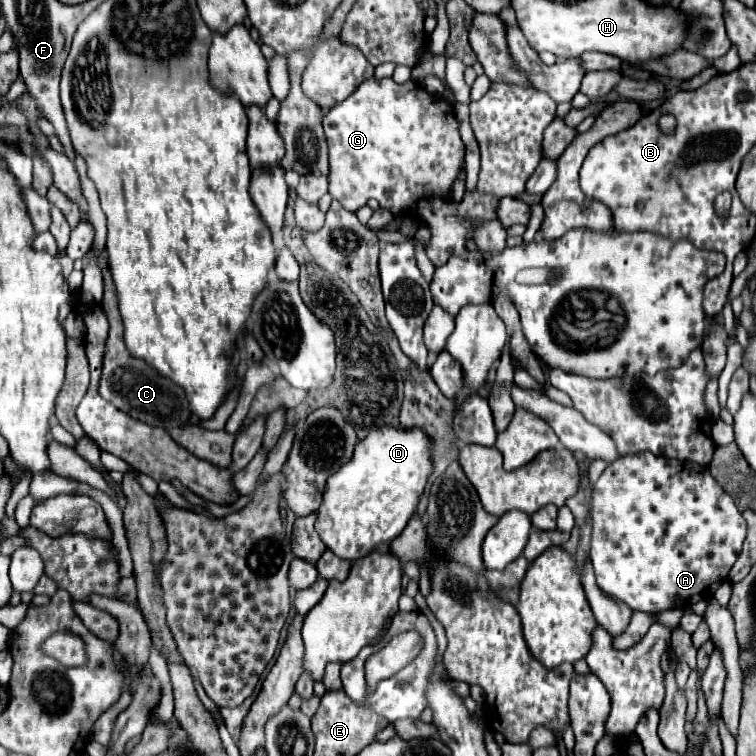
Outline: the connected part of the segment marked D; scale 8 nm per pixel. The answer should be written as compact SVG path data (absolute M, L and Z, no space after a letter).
M396 427L376 429L356 445L350 463L328 479L318 509L316 531L334 555L356 561L402 533L432 471L428 445L428 437L420 429L402 431Z

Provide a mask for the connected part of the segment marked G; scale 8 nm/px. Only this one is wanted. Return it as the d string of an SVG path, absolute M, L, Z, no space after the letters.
M370 79L364 81L348 99L332 107L324 115L324 133L328 139L328 155L330 155L330 195L338 199L348 211L358 211L366 205L368 199L380 201L380 205L394 215L410 209L416 203L416 215L430 227L432 239L426 255L430 261L440 267L444 265L450 255L466 255L466 239L472 235L472 221L486 221L494 219L494 207L498 199L492 195L466 195L460 205L446 203L446 195L460 173L464 161L464 143L458 133L458 123L454 119L454 109L440 97L434 99L432 95L424 93L412 81L398 85L392 79Z

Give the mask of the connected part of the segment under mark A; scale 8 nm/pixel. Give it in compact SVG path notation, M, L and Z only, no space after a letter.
M648 451L620 457L614 465L610 463L594 483L592 503L594 531L590 561L596 583L608 597L626 603L632 611L660 613L710 599L716 587L728 579L746 537L744 517L734 507L730 495L714 483L708 467L692 461L656 457Z

